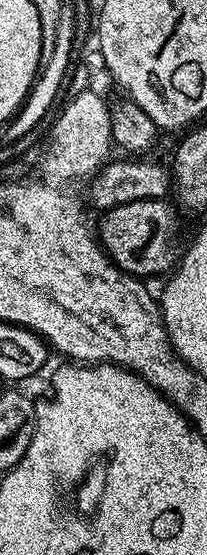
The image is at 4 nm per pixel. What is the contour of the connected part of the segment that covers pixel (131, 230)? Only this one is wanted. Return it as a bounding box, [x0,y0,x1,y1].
[98,199,182,279]

